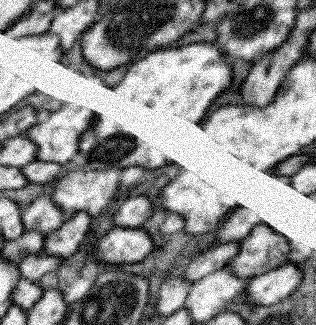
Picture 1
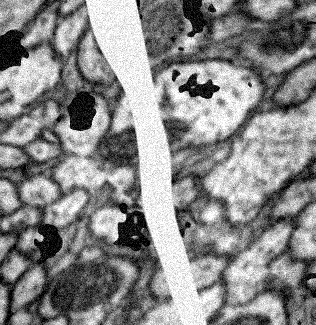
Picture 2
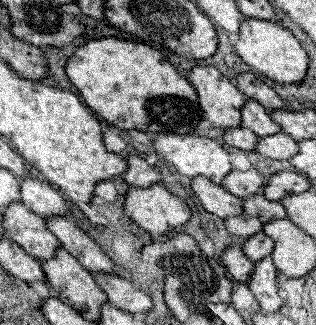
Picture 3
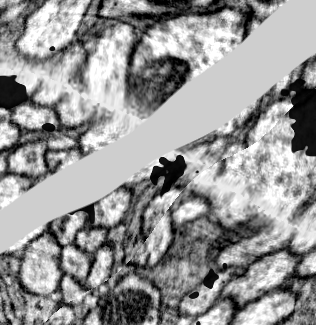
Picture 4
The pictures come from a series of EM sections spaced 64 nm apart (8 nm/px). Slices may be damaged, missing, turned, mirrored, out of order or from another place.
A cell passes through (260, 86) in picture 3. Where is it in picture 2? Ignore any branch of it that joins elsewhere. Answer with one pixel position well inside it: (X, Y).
(43, 116)

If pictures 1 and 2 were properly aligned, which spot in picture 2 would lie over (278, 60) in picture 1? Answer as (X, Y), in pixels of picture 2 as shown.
(305, 74)

